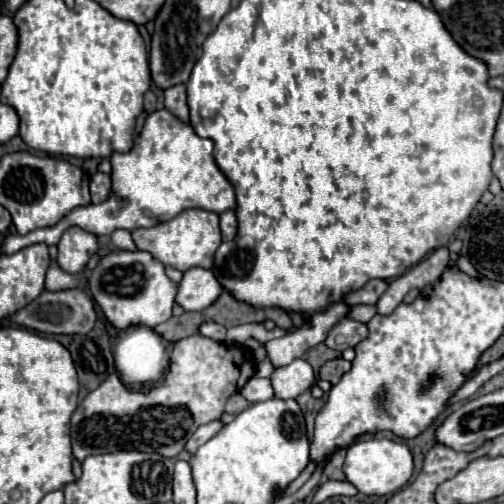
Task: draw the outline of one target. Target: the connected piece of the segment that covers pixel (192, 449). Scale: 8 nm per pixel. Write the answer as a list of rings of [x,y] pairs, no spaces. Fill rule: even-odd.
[[[212,421],[212,423],[200,425],[200,427],[196,429],[196,433],[186,441],[184,451],[186,451],[186,453],[190,453],[190,455],[194,455],[194,453],[196,453],[196,449],[198,449],[200,445],[204,445],[210,437],[214,437],[214,435],[218,433],[218,429],[222,429],[222,423],[220,423],[220,421]]]

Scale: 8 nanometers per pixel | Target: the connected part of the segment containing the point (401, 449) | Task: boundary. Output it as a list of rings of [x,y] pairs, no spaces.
[[[370,437],[360,439],[348,447],[342,471],[346,479],[364,495],[392,495],[408,483],[412,467],[412,455],[404,443],[396,443],[384,437]]]

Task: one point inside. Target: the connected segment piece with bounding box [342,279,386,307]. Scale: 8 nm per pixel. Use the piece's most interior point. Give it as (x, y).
(372, 290)

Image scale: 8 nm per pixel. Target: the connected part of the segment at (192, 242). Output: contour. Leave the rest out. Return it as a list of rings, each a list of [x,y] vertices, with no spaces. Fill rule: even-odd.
[[[186,209],[174,219],[160,223],[150,229],[134,229],[132,239],[136,243],[136,249],[148,251],[158,263],[170,265],[180,271],[188,271],[192,267],[204,267],[212,269],[214,265],[214,253],[222,243],[220,235],[220,217],[212,211],[204,209]]]

